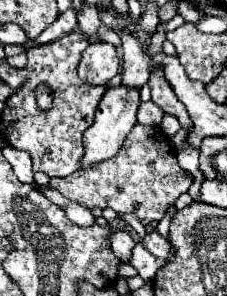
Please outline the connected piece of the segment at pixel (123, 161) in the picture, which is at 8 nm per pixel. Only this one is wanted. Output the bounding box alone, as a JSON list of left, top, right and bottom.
[48,124,192,226]

